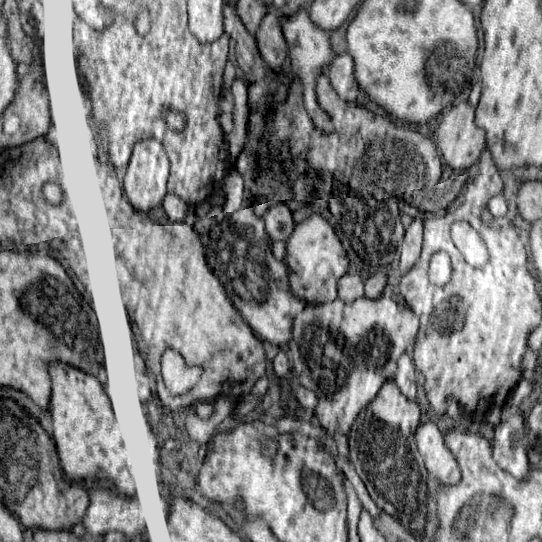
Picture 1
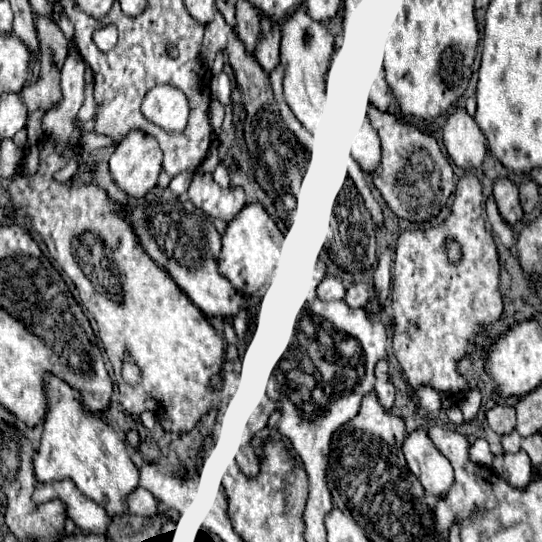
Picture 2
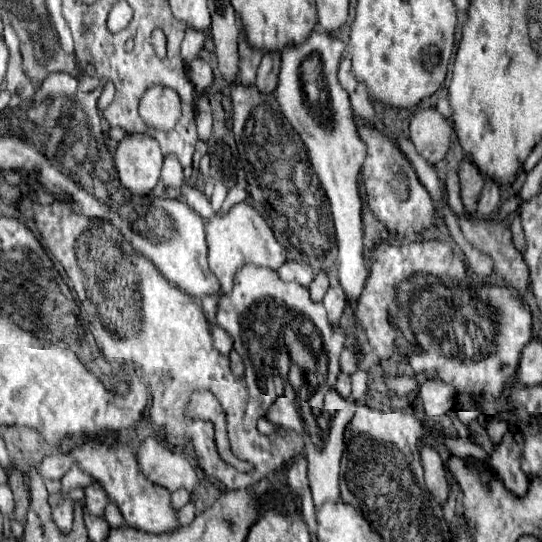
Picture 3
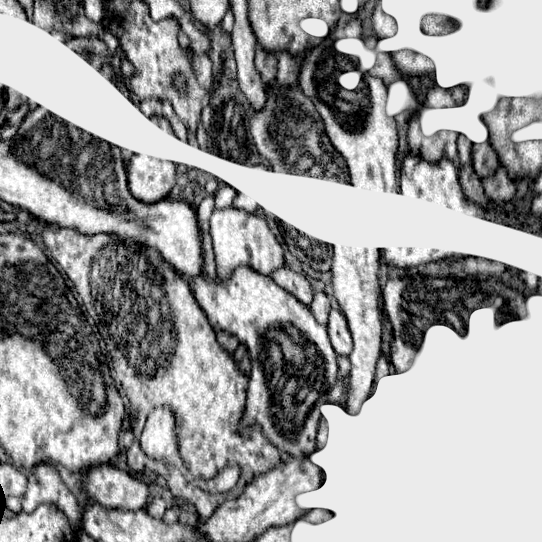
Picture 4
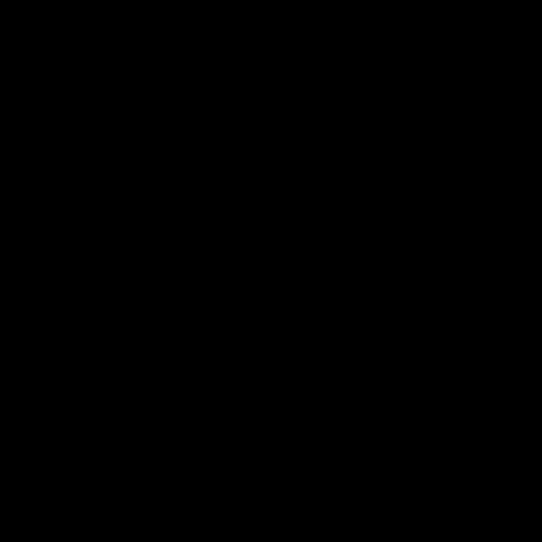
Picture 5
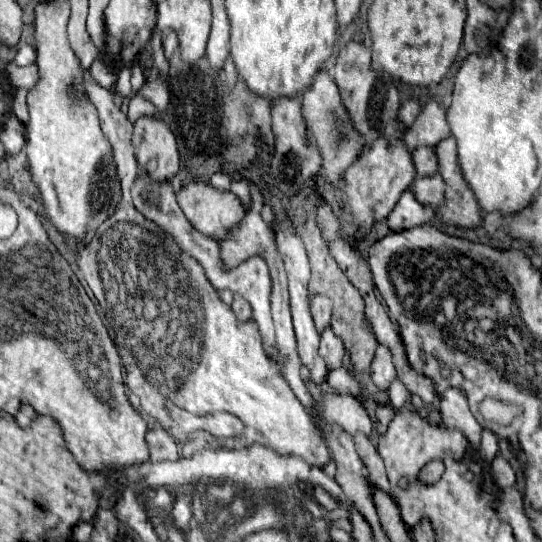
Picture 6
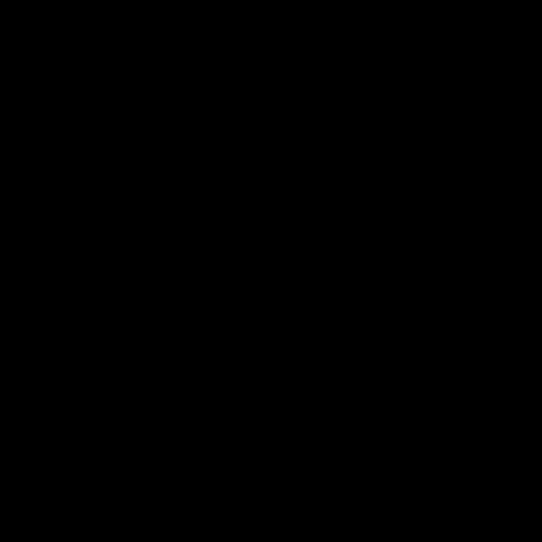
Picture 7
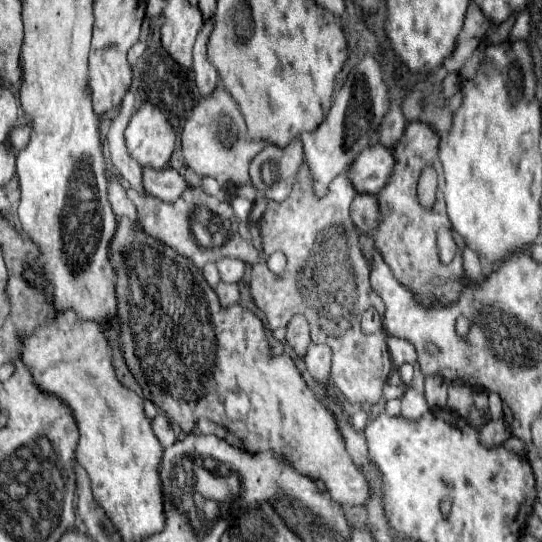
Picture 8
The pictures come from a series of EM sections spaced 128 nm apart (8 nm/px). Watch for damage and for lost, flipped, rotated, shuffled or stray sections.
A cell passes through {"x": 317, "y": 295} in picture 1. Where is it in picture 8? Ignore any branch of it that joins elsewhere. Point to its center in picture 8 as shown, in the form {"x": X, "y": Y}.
{"x": 168, "y": 185}

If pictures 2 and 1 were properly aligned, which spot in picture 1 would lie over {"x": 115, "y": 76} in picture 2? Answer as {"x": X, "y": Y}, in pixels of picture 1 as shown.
{"x": 119, "y": 81}

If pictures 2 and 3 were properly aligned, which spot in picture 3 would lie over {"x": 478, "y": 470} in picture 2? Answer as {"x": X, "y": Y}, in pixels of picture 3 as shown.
{"x": 481, "y": 466}

